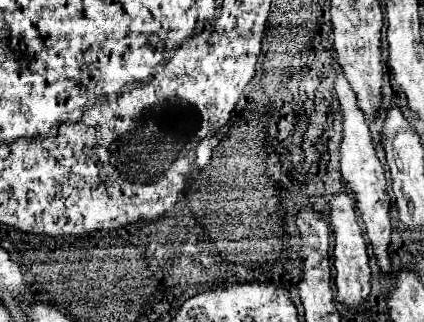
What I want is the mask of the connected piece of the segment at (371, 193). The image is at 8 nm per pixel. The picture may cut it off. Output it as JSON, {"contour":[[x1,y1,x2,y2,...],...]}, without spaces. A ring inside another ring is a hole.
{"contour":[[335,65,337,71,337,79,335,79,335,89,337,89,337,97,341,103,341,113,343,113,343,141,341,141,341,173,343,179,347,181,347,187,355,193,357,199,357,209,361,211,361,217,365,221,367,227,367,235,369,235,369,243,373,247,373,253,377,257,377,263,381,267,383,273,391,271,391,253,389,253,389,245,391,245,391,221,389,221,389,209,391,209,391,199,387,195,387,187,385,187,385,173,383,173,383,165,379,163,373,143,371,143,371,135,369,135,369,127,365,121,363,111,357,107,355,103,355,93,349,89,349,83,345,83,343,71,339,65]]}

